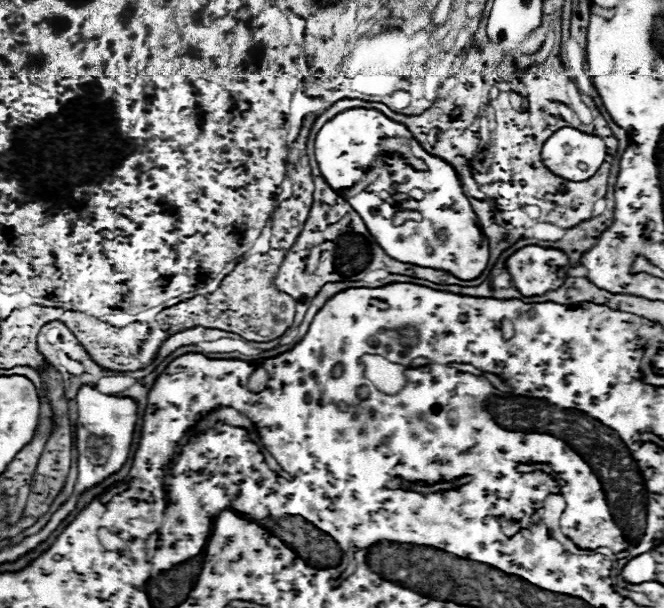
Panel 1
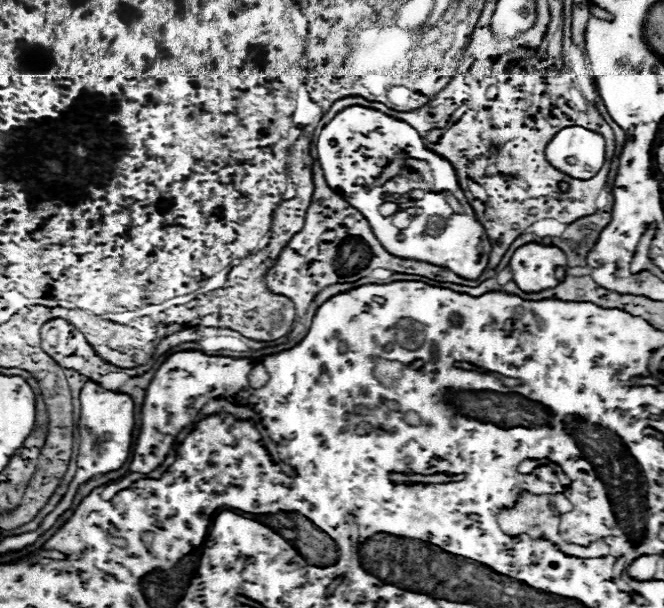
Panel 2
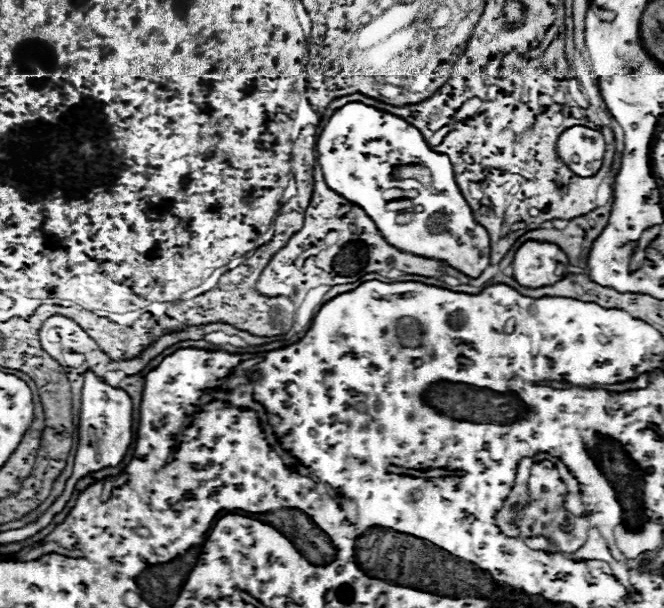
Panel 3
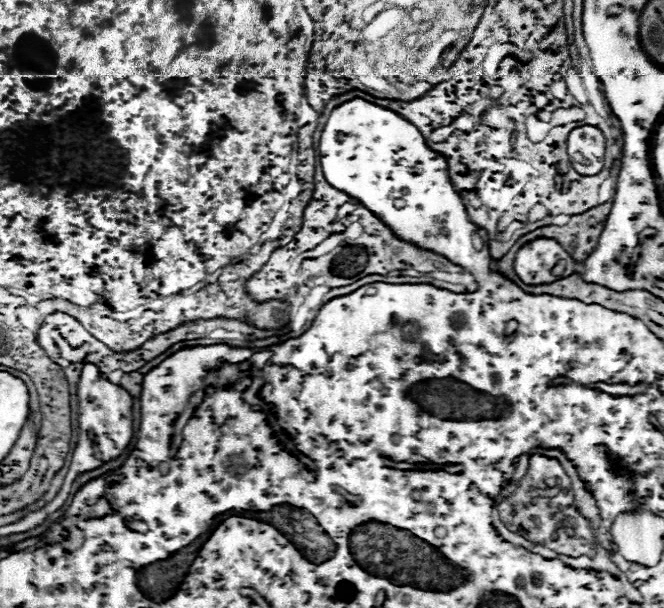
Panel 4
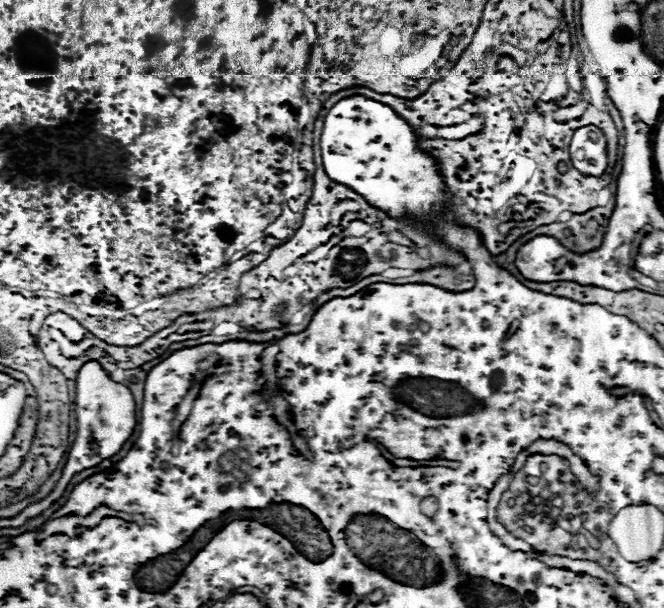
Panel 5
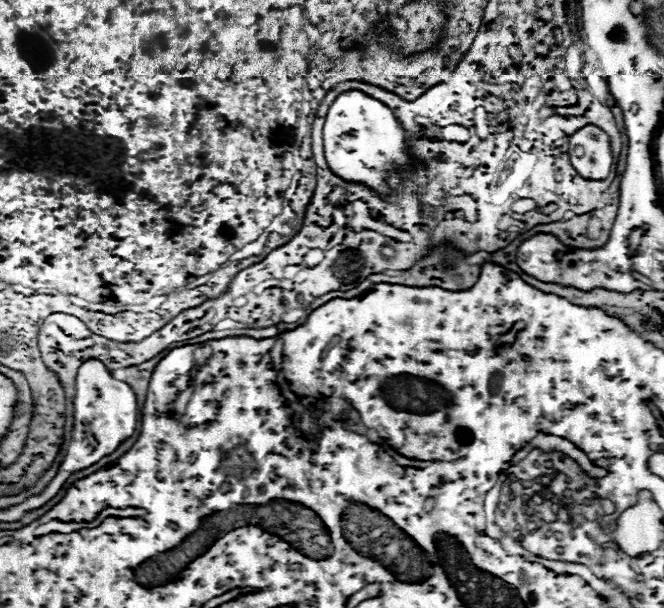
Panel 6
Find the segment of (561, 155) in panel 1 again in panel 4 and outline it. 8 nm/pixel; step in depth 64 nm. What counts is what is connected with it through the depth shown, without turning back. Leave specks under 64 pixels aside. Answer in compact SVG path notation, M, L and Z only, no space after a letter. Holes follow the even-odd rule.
M578 126L566 138L572 168L582 176L594 176L604 166L604 134L594 126Z

